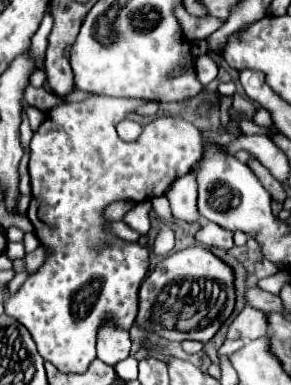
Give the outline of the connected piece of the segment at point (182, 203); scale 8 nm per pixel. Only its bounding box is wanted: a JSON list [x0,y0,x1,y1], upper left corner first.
[165,173,201,223]

